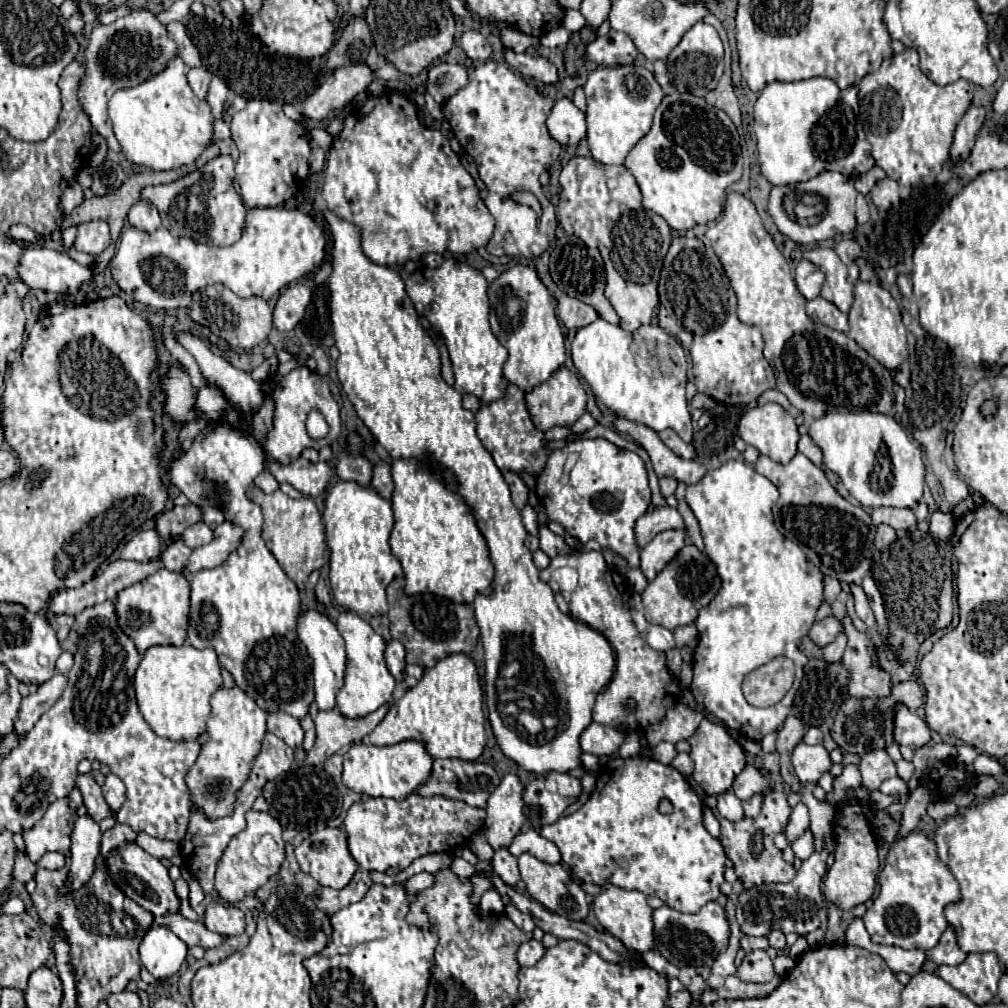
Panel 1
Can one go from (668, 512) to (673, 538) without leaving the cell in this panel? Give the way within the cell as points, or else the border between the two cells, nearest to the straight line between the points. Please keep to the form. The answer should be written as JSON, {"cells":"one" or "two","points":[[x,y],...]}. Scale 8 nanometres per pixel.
{"cells":"two","points":[[640,550],[662,531],[685,528]]}

